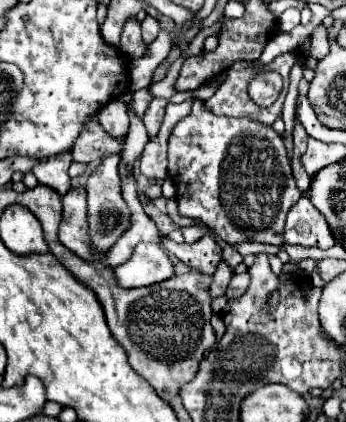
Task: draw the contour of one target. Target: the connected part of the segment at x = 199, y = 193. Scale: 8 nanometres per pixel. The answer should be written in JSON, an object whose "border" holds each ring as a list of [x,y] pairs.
{"border":[[[200,99],[192,105],[190,115],[172,129],[168,139],[168,175],[176,183],[176,203],[180,215],[200,219],[216,233],[216,237],[230,245],[238,245],[242,241],[282,245],[288,207],[292,207],[292,203],[296,203],[302,195],[296,187],[284,141],[270,125],[244,117],[216,117],[204,109]]]}

